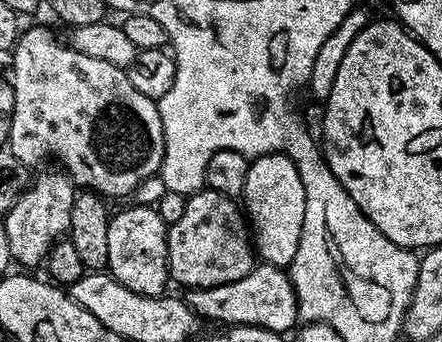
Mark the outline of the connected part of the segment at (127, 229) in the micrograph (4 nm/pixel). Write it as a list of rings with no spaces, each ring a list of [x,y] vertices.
[[[137,204],[134,208],[125,208],[122,212],[114,211],[109,221],[107,230],[107,258],[109,263],[107,271],[115,277],[127,290],[135,290],[135,294],[144,296],[166,295],[170,287],[171,277],[169,274],[169,225],[163,222],[163,218],[157,212],[156,207],[145,204]]]

